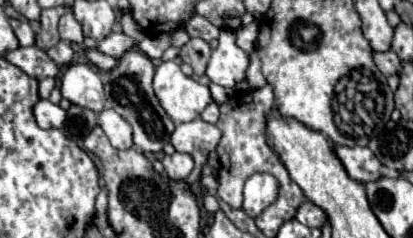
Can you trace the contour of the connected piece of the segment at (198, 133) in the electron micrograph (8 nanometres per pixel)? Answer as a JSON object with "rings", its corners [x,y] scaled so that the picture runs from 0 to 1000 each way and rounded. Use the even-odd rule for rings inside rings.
{"rings":[[[484,492],[470,508],[455,508],[455,517],[426,525],[412,601],[421,609],[426,634],[455,643],[470,668],[470,718],[455,752],[460,786],[484,744],[484,710],[499,685],[504,651],[523,626],[533,576],[538,576],[538,550],[523,525],[499,517]]]}

